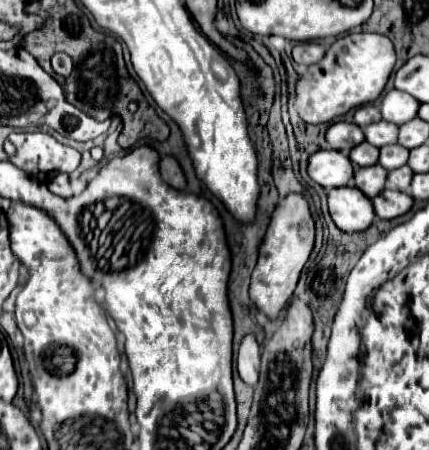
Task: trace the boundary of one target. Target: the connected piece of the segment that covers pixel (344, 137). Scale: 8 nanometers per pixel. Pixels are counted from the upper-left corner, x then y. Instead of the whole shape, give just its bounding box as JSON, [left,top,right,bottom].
[327,122,365,152]

